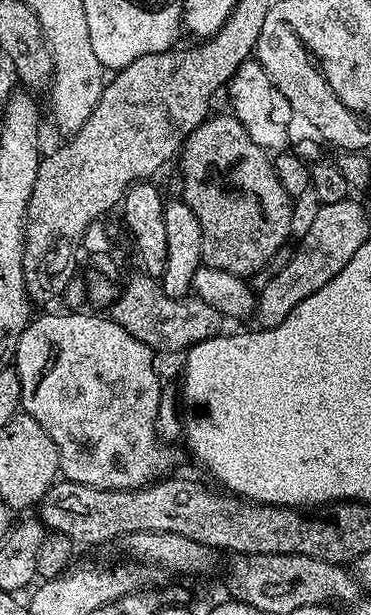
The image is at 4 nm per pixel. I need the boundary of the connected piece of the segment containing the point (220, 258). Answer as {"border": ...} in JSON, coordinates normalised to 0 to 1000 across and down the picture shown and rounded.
{"border":[[[628,185],[569,187],[491,236],[488,324],[528,348],[544,376],[553,434],[674,452],[782,384],[787,320],[744,289],[736,259],[658,211]]]}

